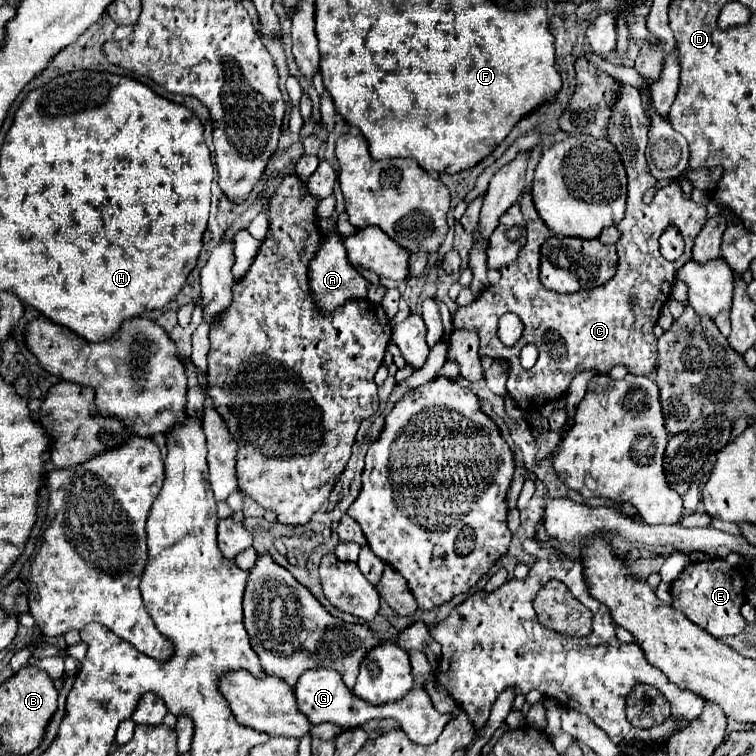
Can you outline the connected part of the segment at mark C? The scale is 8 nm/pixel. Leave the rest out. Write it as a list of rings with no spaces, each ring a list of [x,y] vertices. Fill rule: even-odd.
[[[622,86],[618,102],[612,110],[606,138],[618,148],[624,168],[628,172],[628,202],[626,216],[616,226],[622,232],[622,238],[616,244],[620,262],[616,276],[610,282],[594,290],[580,290],[576,294],[552,294],[542,286],[540,246],[554,234],[552,230],[548,230],[548,226],[544,226],[544,220],[536,214],[530,192],[524,190],[520,198],[520,208],[526,218],[528,242],[520,250],[518,260],[500,268],[500,282],[496,286],[488,286],[484,294],[480,294],[480,298],[460,308],[454,316],[454,328],[476,328],[480,336],[482,356],[490,356],[494,360],[502,360],[508,364],[506,390],[520,410],[538,410],[548,400],[562,398],[562,394],[568,392],[572,378],[588,368],[608,372],[610,368],[622,364],[628,368],[628,372],[642,370],[642,376],[650,376],[654,370],[656,338],[652,334],[652,328],[660,316],[660,308],[670,300],[676,270],[684,266],[688,258],[692,258],[692,246],[698,232],[704,226],[706,208],[686,198],[678,182],[670,182],[668,186],[660,188],[650,204],[642,202],[644,192],[656,184],[644,156],[648,142],[648,126],[650,122],[642,106],[640,92],[634,86]],[[668,226],[676,226],[686,242],[684,254],[674,262],[664,260],[658,246],[658,238]],[[506,312],[514,312],[524,322],[522,338],[510,348],[504,346],[496,336],[498,320]],[[526,344],[536,344],[540,350],[536,366],[528,372],[518,362],[518,354]]]

